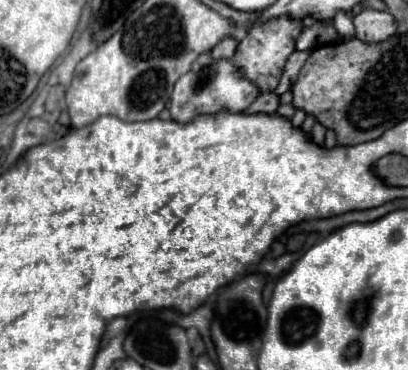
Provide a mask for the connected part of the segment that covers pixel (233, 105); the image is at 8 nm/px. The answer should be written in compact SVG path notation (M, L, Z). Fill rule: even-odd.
M205 52L205 54L201 54L201 58L197 58L197 62L193 62L191 70L177 80L173 96L171 96L169 112L175 122L187 124L199 114L243 112L257 98L257 94L259 94L257 86L253 86L249 80L245 80L241 70L237 70L231 60L213 60L211 54Z

